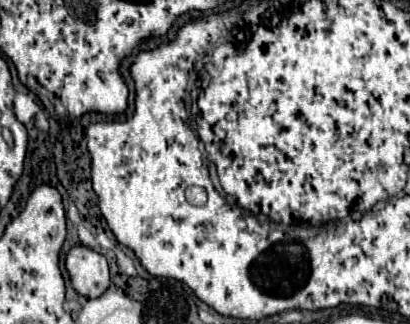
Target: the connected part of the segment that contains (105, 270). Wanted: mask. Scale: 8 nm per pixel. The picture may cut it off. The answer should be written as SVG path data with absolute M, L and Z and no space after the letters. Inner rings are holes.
M77 245L67 253L65 267L75 291L83 297L99 297L111 285L109 263L105 255L85 245Z

